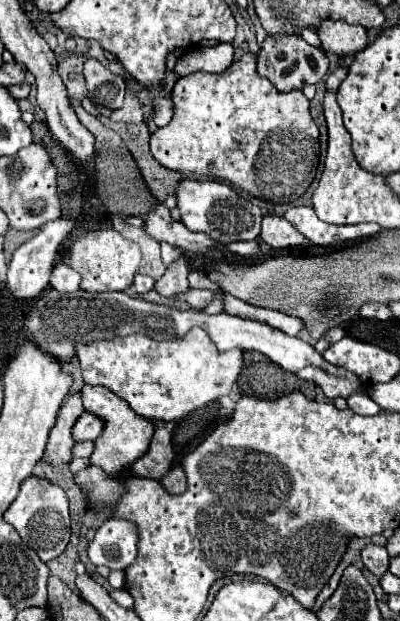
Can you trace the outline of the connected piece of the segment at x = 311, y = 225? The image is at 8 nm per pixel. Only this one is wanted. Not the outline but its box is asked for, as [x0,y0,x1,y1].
[285,205,381,245]

